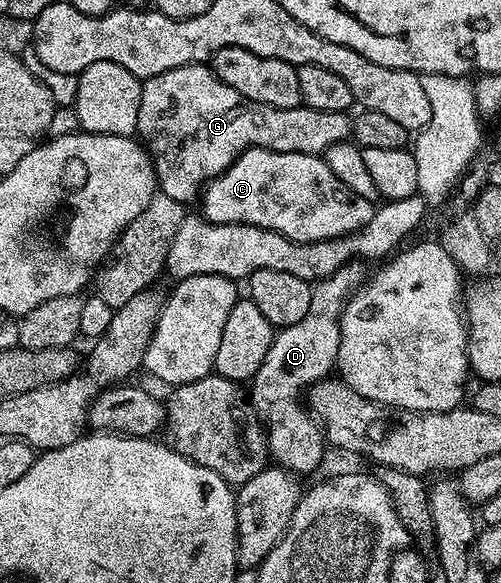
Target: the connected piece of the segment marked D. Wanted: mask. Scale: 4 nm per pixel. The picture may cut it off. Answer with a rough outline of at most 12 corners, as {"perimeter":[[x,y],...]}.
{"perimeter":[[361,263],[313,285],[248,390],[270,458],[298,475],[325,457],[303,398],[334,372]]}

